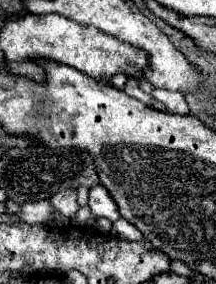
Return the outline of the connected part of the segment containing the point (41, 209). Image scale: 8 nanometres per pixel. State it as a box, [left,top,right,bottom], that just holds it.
[16,201,54,223]

